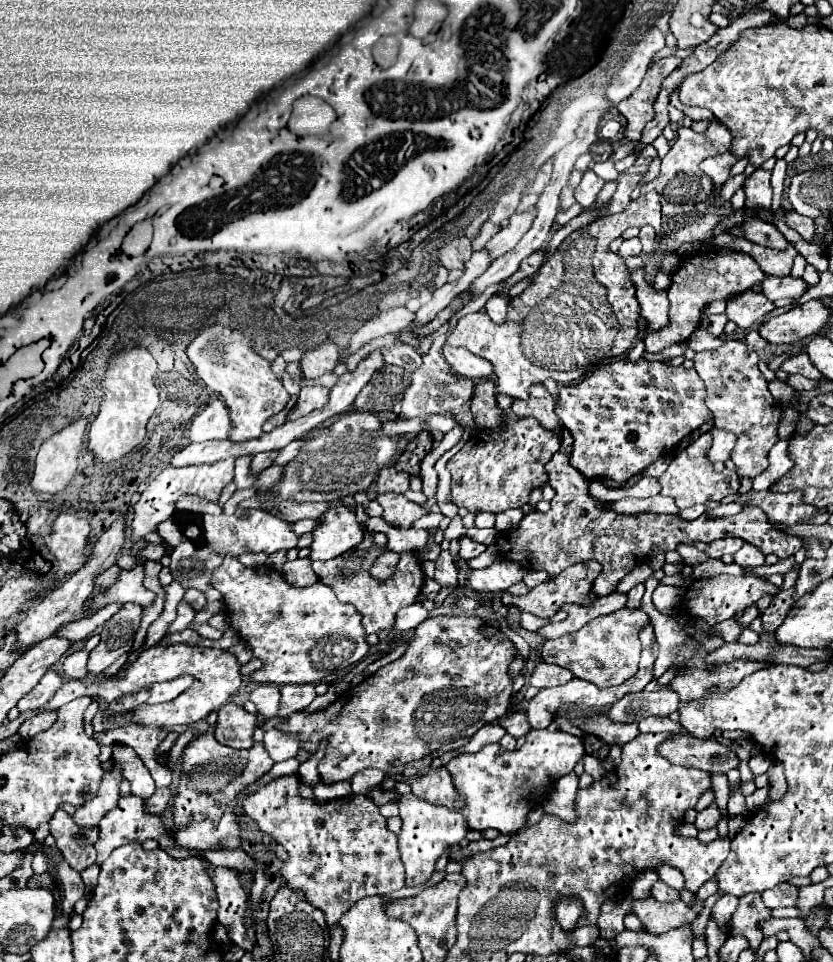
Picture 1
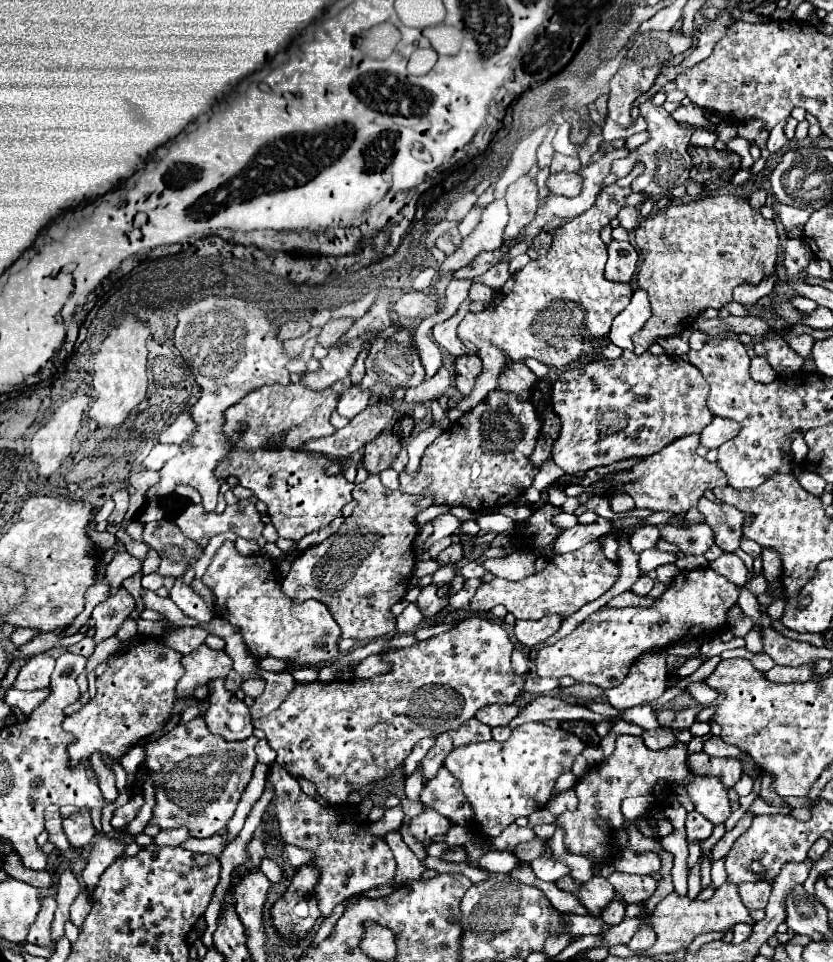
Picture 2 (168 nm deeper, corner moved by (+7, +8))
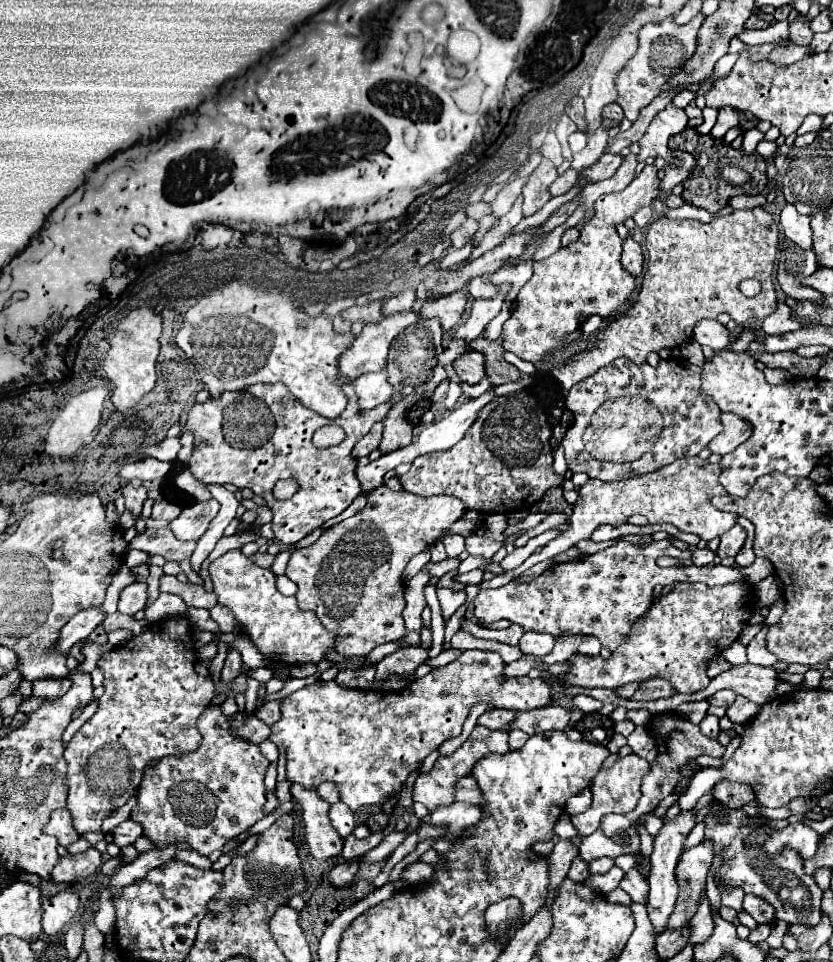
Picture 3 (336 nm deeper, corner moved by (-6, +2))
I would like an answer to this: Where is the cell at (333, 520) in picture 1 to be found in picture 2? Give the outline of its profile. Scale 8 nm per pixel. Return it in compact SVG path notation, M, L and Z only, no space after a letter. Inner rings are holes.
M296 382L296 384L286 384L286 386L262 386L254 392L250 392L240 404L226 410L226 426L224 426L226 430L224 432L232 438L232 452L218 466L216 474L218 474L218 478L226 478L232 474L238 476L242 486L250 488L258 500L266 502L268 516L270 516L274 528L278 530L280 538L302 540L304 536L308 536L310 532L314 532L318 528L328 528L332 524L332 520L342 516L342 508L352 500L354 484L346 482L346 478L342 474L328 476L324 472L326 462L328 462L326 456L294 452L304 440L328 436L334 432L334 428L330 424L330 414L334 412L336 404L338 404L338 394L334 394L330 388L316 392L316 390L310 390L310 388L302 386L300 382ZM282 432L286 434L284 444L278 450L268 448L268 440L274 434L282 434Z

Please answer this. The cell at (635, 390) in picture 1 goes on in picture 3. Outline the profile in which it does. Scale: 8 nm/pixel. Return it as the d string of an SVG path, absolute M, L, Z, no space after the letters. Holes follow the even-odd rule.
M619 358L615 362L611 362L609 366L601 368L595 376L589 376L587 380L581 380L579 384L575 384L575 388L569 390L565 404L567 408L573 412L573 426L565 432L561 446L565 448L565 458L567 458L567 466L569 470L575 472L585 472L589 478L597 478L603 482L615 482L615 480L623 480L623 478L631 478L631 476L641 476L647 472L655 472L667 464L671 464L677 458L689 458L689 456L697 456L703 448L707 448L707 444L721 432L721 422L719 422L719 406L701 394L701 368L693 366L689 362L681 362L681 360L661 360L657 368L649 366L649 364L633 364L627 358ZM613 396L643 396L643 398L651 398L651 402L661 410L663 414L663 432L659 434L655 446L651 452L647 452L643 458L631 462L631 464L611 464L611 462L601 462L601 460L593 460L587 452L585 452L585 444L581 440L589 418L593 416L593 412L607 400Z

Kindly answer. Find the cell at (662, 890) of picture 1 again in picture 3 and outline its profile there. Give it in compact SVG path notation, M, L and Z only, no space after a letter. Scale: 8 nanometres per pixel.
M631 868L625 874L625 878L621 880L619 886L631 896L633 902L641 902L641 904L647 902L647 888L649 888L649 884L647 884L647 880L641 876L641 872L637 868Z

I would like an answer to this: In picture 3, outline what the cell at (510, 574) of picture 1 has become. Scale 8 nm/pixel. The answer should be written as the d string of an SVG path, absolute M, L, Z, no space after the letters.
M473 570L473 572L467 572L467 574L459 574L455 580L461 582L461 584L481 584L483 582L483 570Z

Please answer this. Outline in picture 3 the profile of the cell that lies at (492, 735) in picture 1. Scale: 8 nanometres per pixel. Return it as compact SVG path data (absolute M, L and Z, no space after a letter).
M475 726L475 730L471 732L471 736L465 740L465 744L455 750L451 756L439 756L435 766L429 772L419 774L419 778L415 780L415 788L413 788L413 800L421 802L427 806L429 812L433 812L439 806L447 806L455 802L455 784L457 780L461 780L463 776L469 776L473 766L487 754L497 752L497 754L505 754L509 750L507 746L507 732L501 730L489 730L483 726Z

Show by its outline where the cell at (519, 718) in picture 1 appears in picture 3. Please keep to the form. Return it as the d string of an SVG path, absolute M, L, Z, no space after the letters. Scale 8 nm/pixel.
M493 708L479 716L479 724L487 726L489 730L507 730L507 726L513 718L515 718L515 712L511 712L511 710L499 712L499 708Z

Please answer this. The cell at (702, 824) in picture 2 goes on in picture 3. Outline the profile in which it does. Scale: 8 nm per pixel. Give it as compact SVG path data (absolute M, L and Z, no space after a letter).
M709 840L683 852L675 868L675 878L679 880L679 896L665 930L679 930L693 918L705 894L705 880L711 864L713 864L713 844Z

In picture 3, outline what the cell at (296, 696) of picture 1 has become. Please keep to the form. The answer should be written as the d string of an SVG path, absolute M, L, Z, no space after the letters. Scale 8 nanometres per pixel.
M279 700L263 704L261 708L257 708L257 710L255 710L255 716L259 716L259 720L267 722L269 726L271 726L271 724L275 724L275 722L281 718L281 712L279 712Z

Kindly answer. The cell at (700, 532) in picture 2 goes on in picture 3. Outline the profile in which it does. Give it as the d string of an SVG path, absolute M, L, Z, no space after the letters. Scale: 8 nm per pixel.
M703 548L703 550L693 550L693 554L691 554L691 560L693 560L693 564L697 564L697 566L707 566L707 564L711 564L713 560L715 560L715 554L709 550L709 548Z

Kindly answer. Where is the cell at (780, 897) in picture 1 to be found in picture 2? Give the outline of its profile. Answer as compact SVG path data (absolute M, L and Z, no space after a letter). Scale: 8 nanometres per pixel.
M744 882L742 886L738 886L740 898L748 910L766 908L770 890L772 890L772 884L768 882Z

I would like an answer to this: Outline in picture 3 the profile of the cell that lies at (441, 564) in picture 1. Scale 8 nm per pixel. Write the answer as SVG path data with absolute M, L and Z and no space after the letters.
M449 534L441 540L445 544L445 550L449 554L449 558L457 558L463 550L465 550L465 538L463 536L455 536L455 534Z

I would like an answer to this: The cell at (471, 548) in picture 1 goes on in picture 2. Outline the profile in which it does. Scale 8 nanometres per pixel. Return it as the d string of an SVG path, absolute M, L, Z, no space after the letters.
M456 542L456 544L448 546L446 550L442 550L442 554L438 556L438 562L450 564L450 562L458 562L462 558L464 558L464 546L462 546L462 542Z

